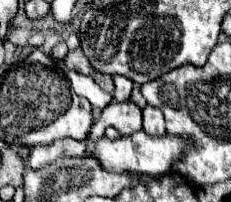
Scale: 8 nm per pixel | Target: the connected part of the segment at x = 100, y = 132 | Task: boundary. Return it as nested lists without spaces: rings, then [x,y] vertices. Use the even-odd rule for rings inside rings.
[[[130,99],[128,101],[112,101],[100,115],[100,119],[94,123],[86,143],[94,143],[94,139],[100,139],[104,135],[104,129],[108,125],[114,125],[120,135],[131,135],[134,131],[142,129],[142,113],[140,107],[136,107]]]

